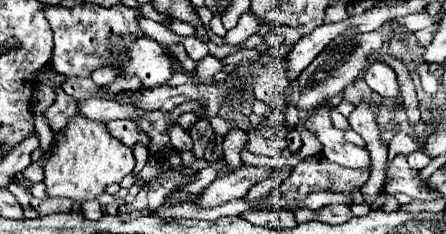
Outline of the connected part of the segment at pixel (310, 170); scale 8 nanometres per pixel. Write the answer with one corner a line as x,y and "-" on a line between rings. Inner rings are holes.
323,156
305,158
287,178
287,190
281,188
281,198
287,200
303,200
311,192
327,190
341,192
351,198
353,188
361,188
367,182
367,172
357,172
349,168
341,168

